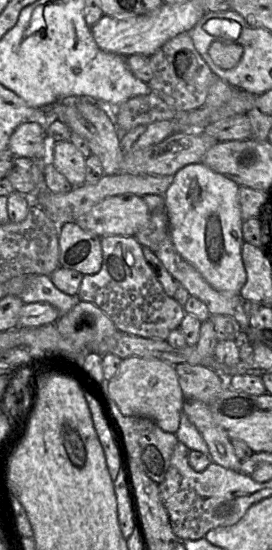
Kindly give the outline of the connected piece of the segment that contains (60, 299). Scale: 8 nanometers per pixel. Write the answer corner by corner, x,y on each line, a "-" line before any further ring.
27,275
30,283
19,295
24,303
47,302
54,306
61,315
68,313
80,300
77,295
70,296
60,291
46,275

